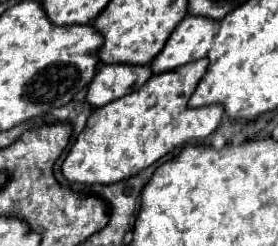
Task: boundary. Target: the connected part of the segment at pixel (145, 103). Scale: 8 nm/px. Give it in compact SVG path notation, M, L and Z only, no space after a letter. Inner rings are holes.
M203 58L171 72L155 74L139 90L95 108L63 162L63 176L77 184L115 184L149 168L181 142L207 138L221 124L223 108L219 104L189 108L189 98L207 66L209 60Z

